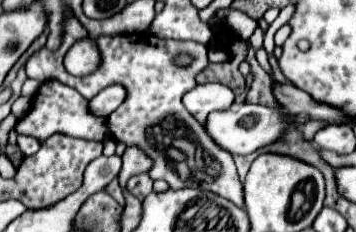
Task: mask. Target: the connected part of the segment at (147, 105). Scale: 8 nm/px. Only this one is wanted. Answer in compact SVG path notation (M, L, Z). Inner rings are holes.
M67 17L63 43L57 51L41 49L27 61L27 77L37 81L61 81L77 89L85 99L97 95L103 87L119 83L127 89L125 101L107 117L109 133L115 141L125 147L139 147L147 157L153 159L153 167L149 169L151 179L165 179L171 189L195 187L203 191L217 193L235 205L243 207L243 185L239 181L233 157L229 151L221 149L205 131L203 125L187 113L181 103L181 97L191 91L195 83L195 75L207 67L207 45L193 41L163 41L151 33L133 33L133 35L101 35L97 37L97 49L101 55L99 69L85 75L75 77L65 71L63 55L65 51L79 39L85 39L85 29L75 17ZM187 51L193 55L193 63L187 69L179 69L173 65L175 53ZM131 109L131 111L129 111Z

